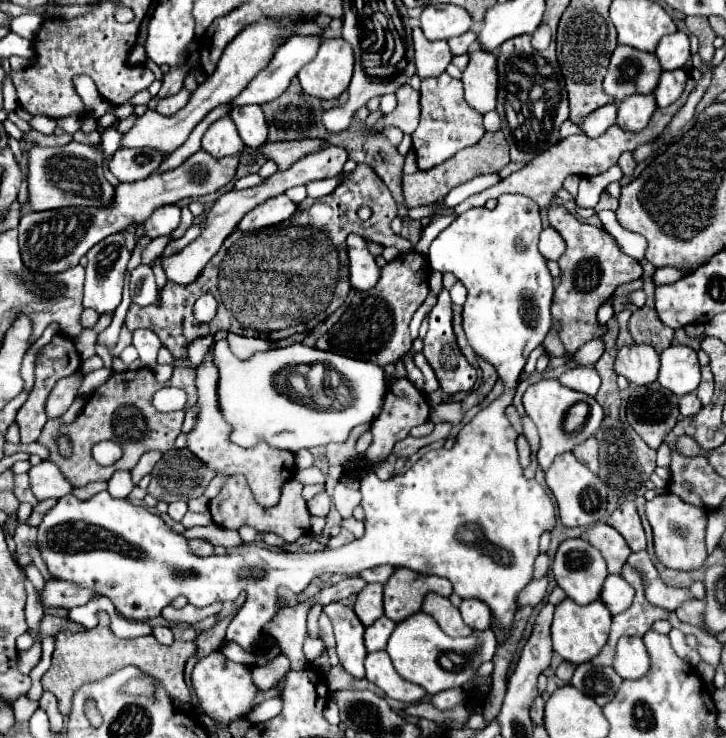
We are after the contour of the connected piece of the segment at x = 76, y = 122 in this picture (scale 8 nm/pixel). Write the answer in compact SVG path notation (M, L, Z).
M81 116L61 118L61 120L57 120L57 128L61 128L63 132L69 132L69 134L73 134L73 132L77 132L77 130L81 128L81 122L83 122L83 118L81 118Z

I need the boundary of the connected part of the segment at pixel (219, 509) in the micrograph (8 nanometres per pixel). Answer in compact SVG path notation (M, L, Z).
M231 476L225 482L225 486L221 488L221 492L209 502L209 510L211 510L213 522L223 528L237 530L241 524L249 524L249 526L257 528L259 532L275 532L291 544L291 542L295 542L295 538L299 538L301 534L309 534L309 530L311 530L311 512L307 508L307 502L301 496L301 488L303 488L303 484L295 476L289 478L283 484L279 502L271 508L263 508L261 504L255 502L247 480L243 476Z

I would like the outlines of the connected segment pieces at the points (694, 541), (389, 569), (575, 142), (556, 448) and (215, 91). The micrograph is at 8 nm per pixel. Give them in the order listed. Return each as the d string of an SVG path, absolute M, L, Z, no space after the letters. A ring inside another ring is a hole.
M671 494L655 496L651 502L647 502L645 510L647 510L647 520L653 528L653 546L659 562L663 562L667 568L673 570L685 570L685 572L699 570L707 560L707 548L705 548L707 512L703 508L685 504L683 500Z
M375 566L375 568L369 568L369 570L363 570L359 576L367 582L381 582L385 584L389 580L389 576L393 574L393 566Z
M691 68L691 70L689 70L687 86L685 86L685 92L681 94L681 98L679 98L677 102L673 102L671 106L667 106L667 108L657 108L655 114L653 114L653 118L651 118L651 122L649 122L649 126L647 126L643 132L625 132L625 130L621 130L619 126L613 124L613 126L611 126L607 132L603 132L599 138L589 138L589 136L585 136L585 134L567 136L565 140L561 140L559 144L551 146L547 152L543 152L541 156L537 156L535 160L531 160L531 162L529 162L525 168L521 168L519 172L513 172L511 176L503 178L499 184L495 184L495 186L491 186L491 188L479 192L479 194L473 194L473 196L469 196L467 200L463 200L461 204L457 204L457 206L453 208L455 214L463 214L463 212L469 210L469 208L483 206L489 198L499 198L501 194L507 194L507 192L509 192L509 194L523 194L523 196L535 200L539 208L549 208L549 204L551 204L553 198L557 196L559 188L563 186L563 180L565 180L569 174L587 176L587 178L599 176L599 174L607 172L613 164L617 164L617 160L619 160L619 156L621 156L623 152L633 152L633 150L637 150L639 146L657 140L657 138L661 136L661 132L667 128L667 124L671 122L671 118L677 114L677 110L685 104L689 92L695 88L697 80L699 80L699 70L697 70L697 68Z
M541 380L541 382L537 382L537 384L531 384L531 386L527 388L527 392L523 394L523 406L525 406L527 416L533 420L533 424L535 424L537 430L539 430L541 442L539 442L539 450L537 450L537 460L539 460L539 466L541 466L543 470L547 470L557 456L561 456L561 454L565 454L565 452L573 452L573 448L575 448L577 444L585 442L585 440L591 438L591 436L595 436L597 430L599 430L599 426L601 426L601 422L603 422L603 408L599 406L599 402L597 402L595 398L591 398L591 396L587 396L587 394L581 394L581 392L577 392L577 390L565 388L559 380ZM577 402L587 402L587 404L589 404L589 418L585 420L581 432L567 434L567 432L563 432L561 426L563 426L563 420L565 420L567 410L569 410L573 404L577 404Z
M257 20L255 24L249 24L225 48L225 52L217 64L217 70L203 84L197 86L189 104L183 110L179 110L179 114L165 118L155 110L147 110L143 116L139 116L135 126L124 135L120 147L140 148L145 146L159 150L163 154L163 158L167 158L189 138L191 130L205 118L207 112L211 112L219 104L231 102L235 96L239 96L243 92L243 88L251 82L251 78L255 78L257 72L269 64L279 40L285 42L289 36L295 36L295 34L323 34L323 30L317 28L315 22L291 22L291 20L283 20L281 24L273 24L273 20Z

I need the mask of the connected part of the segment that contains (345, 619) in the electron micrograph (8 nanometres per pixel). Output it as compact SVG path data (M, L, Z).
M335 602L323 608L323 612L331 618L333 630L335 630L336 652L339 654L341 666L355 678L365 678L365 644L363 644L363 632L365 626L357 620L357 614L353 608Z

